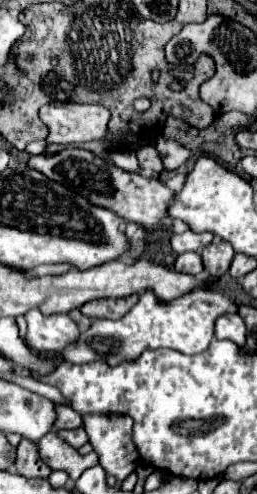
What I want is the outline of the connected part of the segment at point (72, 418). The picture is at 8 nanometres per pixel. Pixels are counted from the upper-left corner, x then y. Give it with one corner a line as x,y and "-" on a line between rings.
55,404
55,408
57,408
57,424
53,424
55,430
79,428
79,426
83,426
81,416
79,416
75,410
71,410
69,406
65,406
65,404

